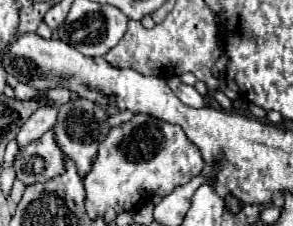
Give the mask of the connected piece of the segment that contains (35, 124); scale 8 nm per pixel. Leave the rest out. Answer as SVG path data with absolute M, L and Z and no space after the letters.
M43 103L43 105L33 113L33 117L21 127L21 131L19 131L19 135L17 135L19 151L21 151L25 145L37 141L37 139L39 139L47 129L51 129L55 123L57 123L57 109L51 107L51 105L47 105L47 103Z

